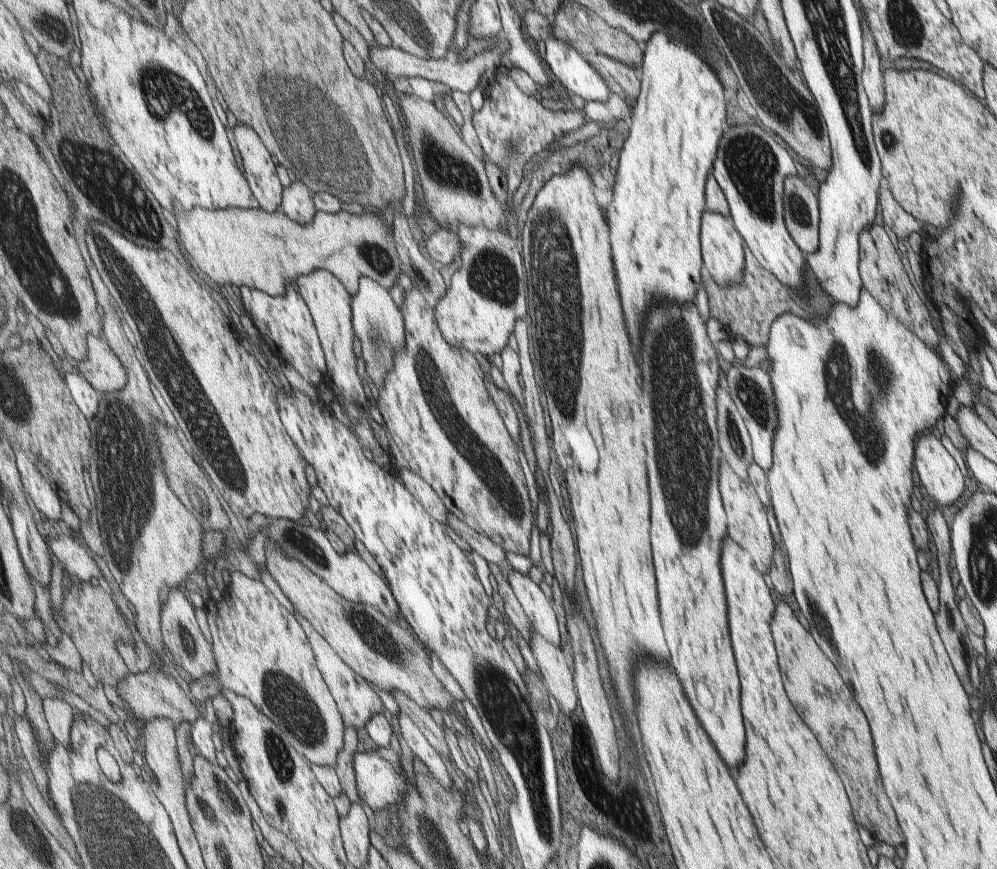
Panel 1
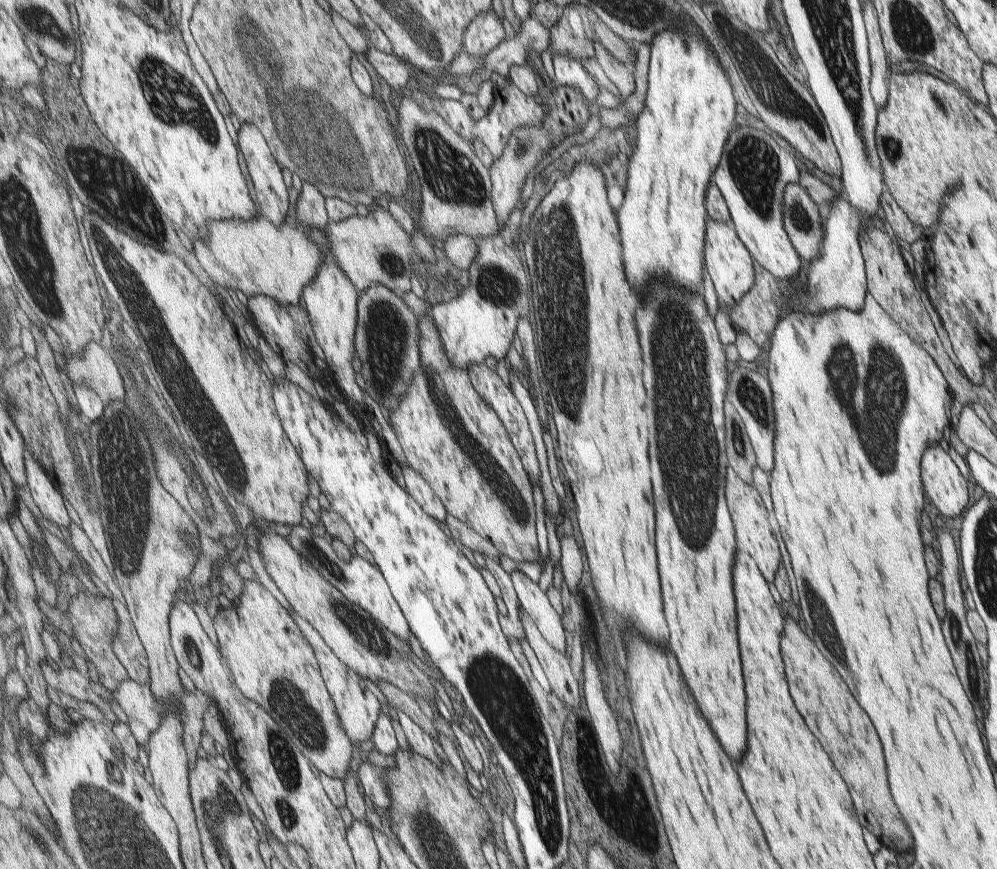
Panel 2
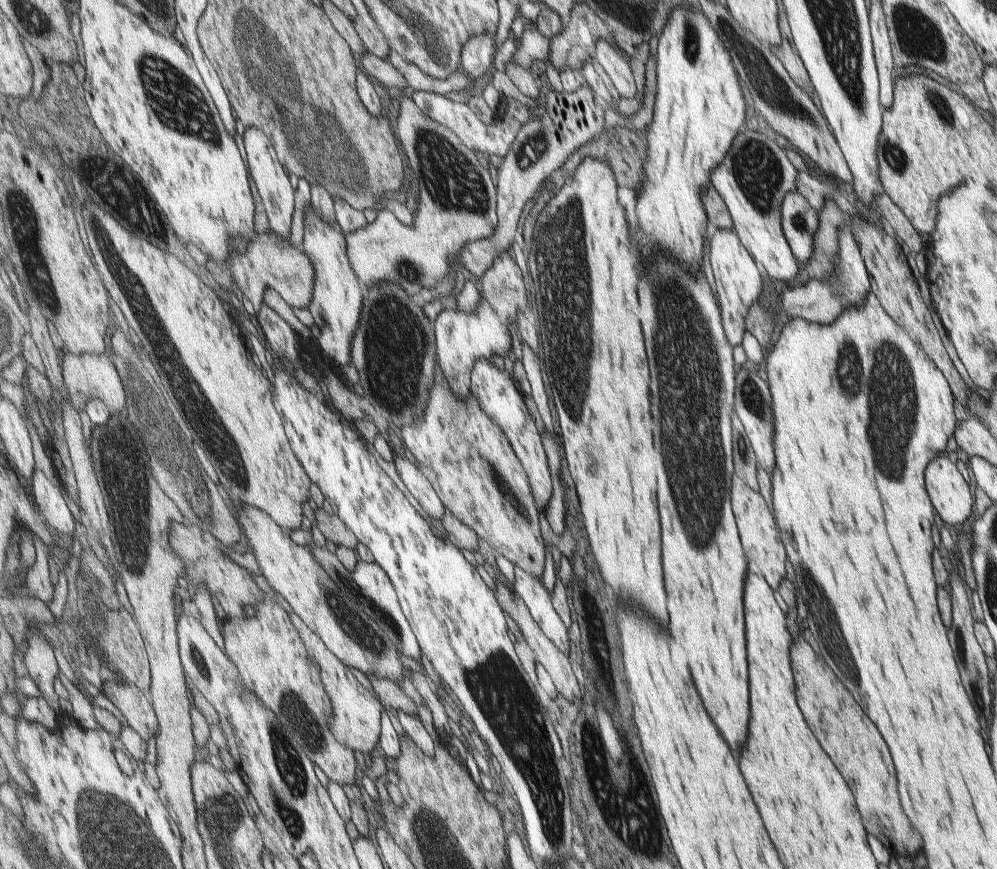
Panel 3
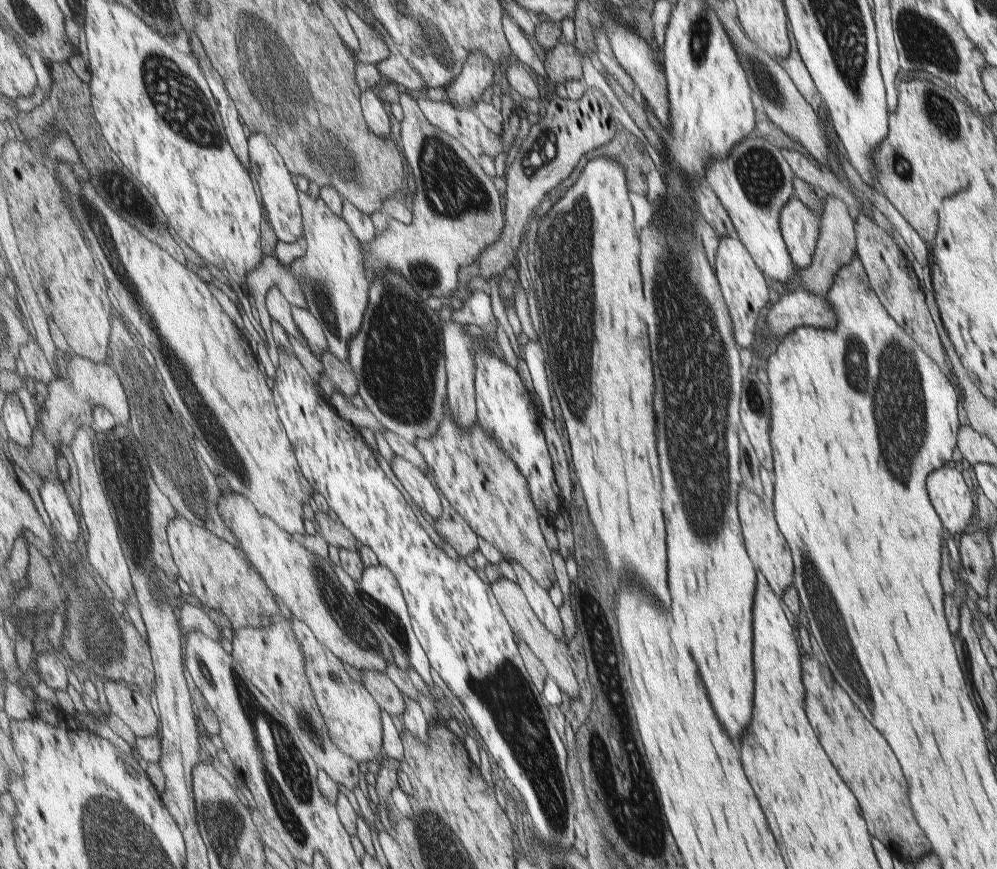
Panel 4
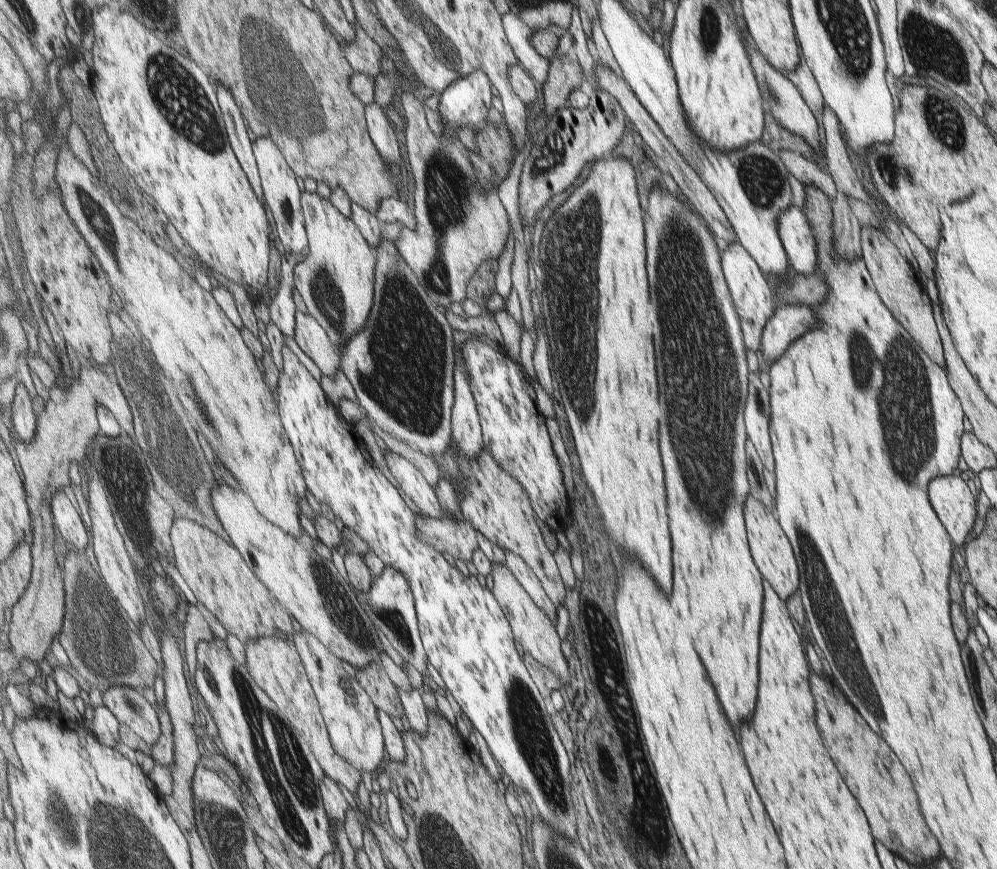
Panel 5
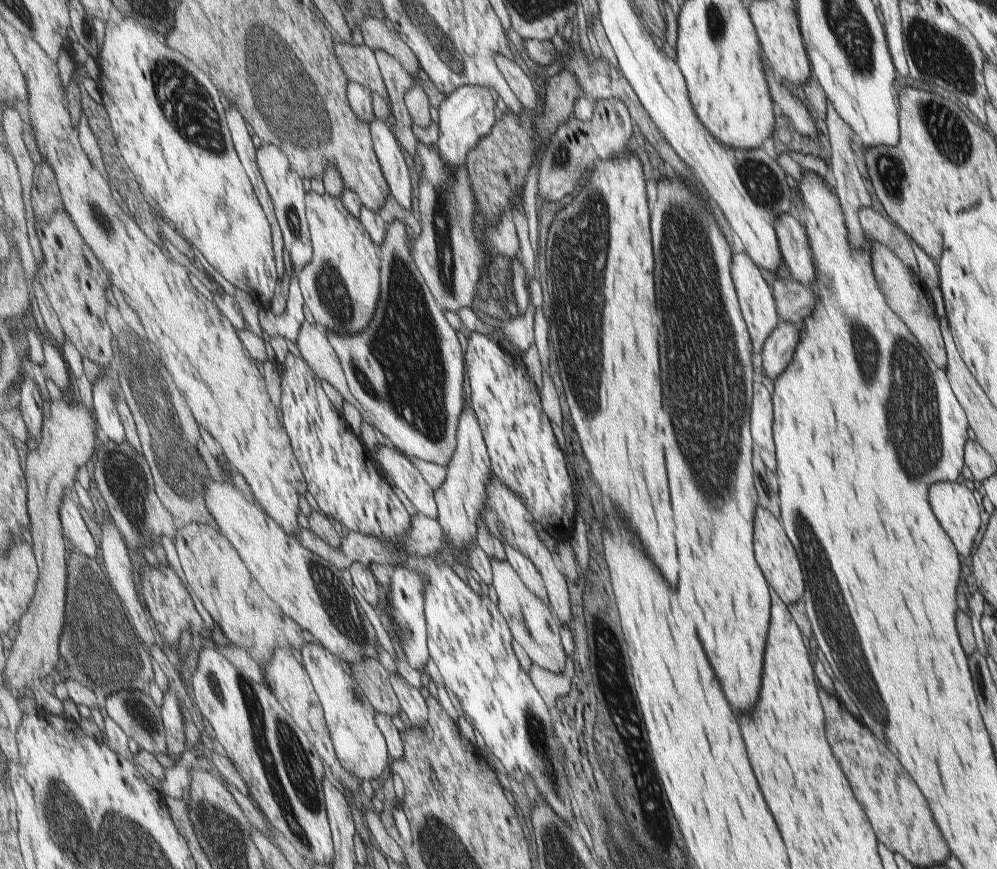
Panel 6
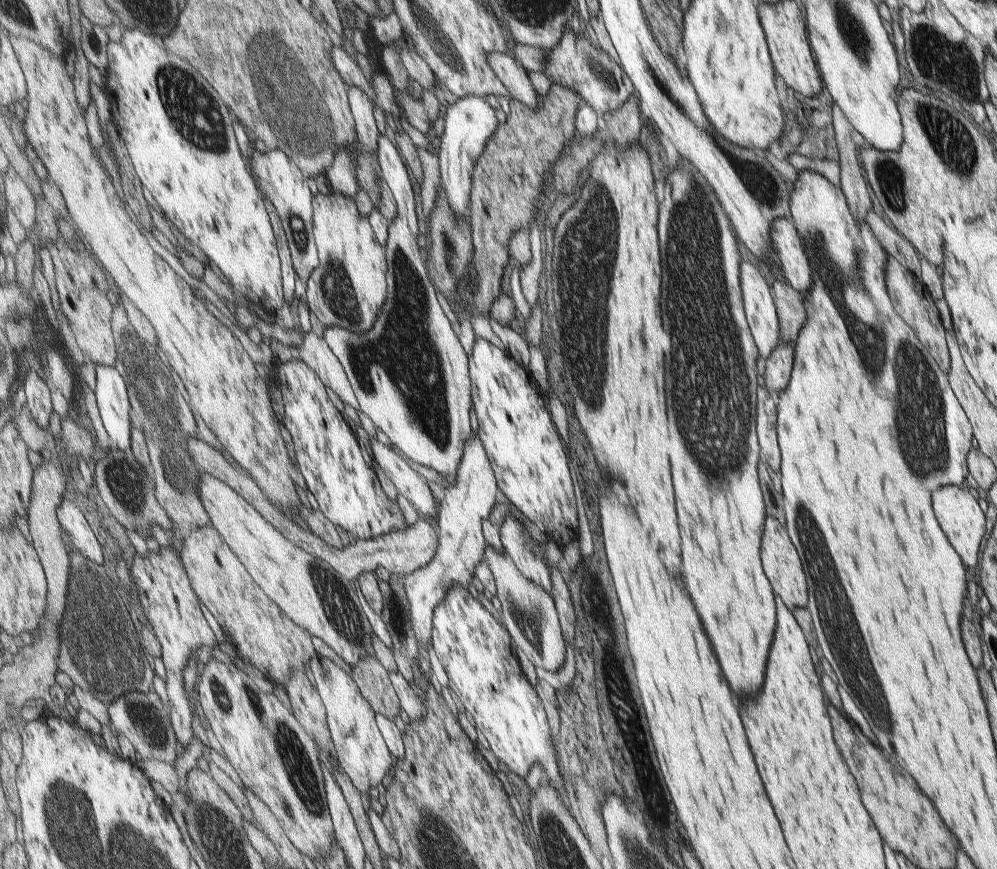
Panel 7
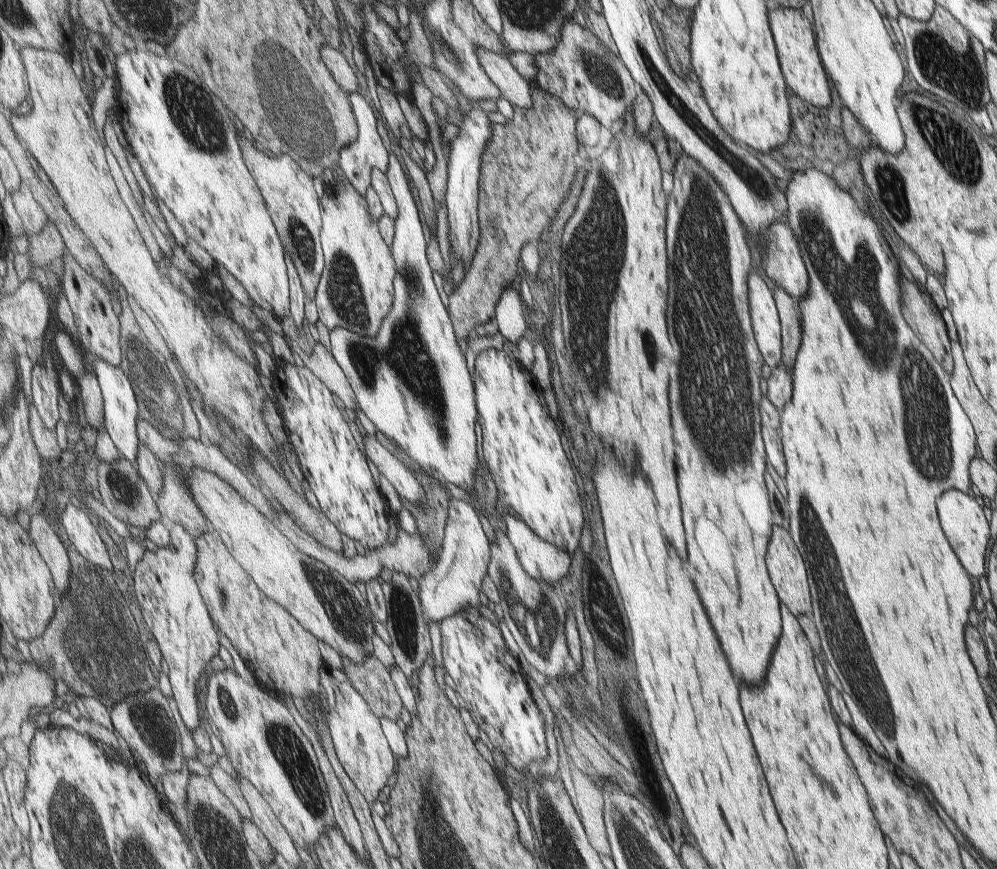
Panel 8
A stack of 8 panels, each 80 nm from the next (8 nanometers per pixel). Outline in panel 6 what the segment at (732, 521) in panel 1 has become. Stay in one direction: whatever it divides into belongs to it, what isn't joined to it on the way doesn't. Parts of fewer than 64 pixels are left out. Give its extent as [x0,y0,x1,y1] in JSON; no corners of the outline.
[754,508,804,604]

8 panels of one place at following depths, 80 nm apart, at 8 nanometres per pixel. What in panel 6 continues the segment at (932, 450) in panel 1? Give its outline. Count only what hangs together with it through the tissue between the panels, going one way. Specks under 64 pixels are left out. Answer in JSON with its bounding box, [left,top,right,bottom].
[930,481,979,556]

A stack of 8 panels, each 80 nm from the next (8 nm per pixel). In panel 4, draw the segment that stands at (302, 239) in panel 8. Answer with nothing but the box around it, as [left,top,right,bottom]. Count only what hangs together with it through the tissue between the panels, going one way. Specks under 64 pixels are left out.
[249,132,305,243]

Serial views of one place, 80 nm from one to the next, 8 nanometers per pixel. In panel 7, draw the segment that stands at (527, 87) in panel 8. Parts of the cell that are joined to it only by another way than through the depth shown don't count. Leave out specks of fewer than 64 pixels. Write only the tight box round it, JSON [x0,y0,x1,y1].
[489,52,537,109]

